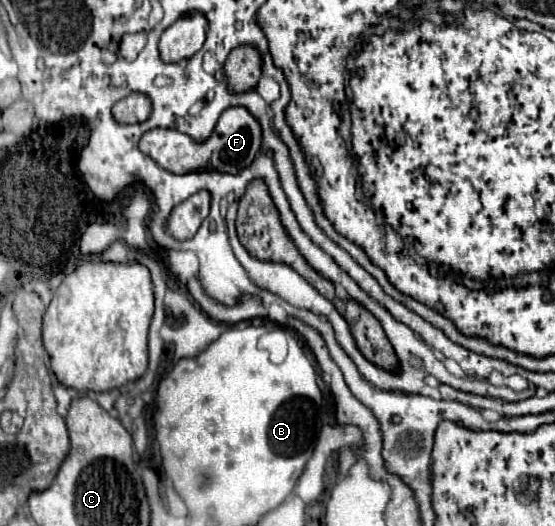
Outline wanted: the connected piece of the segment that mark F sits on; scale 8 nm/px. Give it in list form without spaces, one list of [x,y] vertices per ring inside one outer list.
[[[229,107],[227,111],[221,113],[207,141],[195,141],[177,129],[151,129],[139,141],[139,149],[145,155],[149,155],[161,169],[175,175],[185,175],[205,169],[237,175],[239,171],[243,171],[253,163],[257,151],[261,149],[261,127],[245,107]]]

